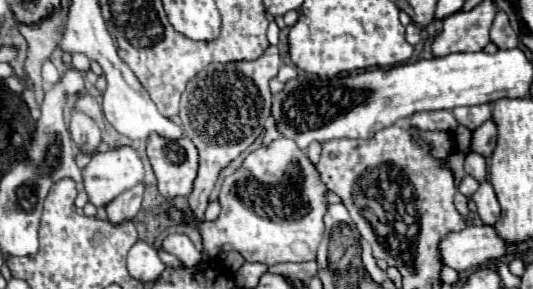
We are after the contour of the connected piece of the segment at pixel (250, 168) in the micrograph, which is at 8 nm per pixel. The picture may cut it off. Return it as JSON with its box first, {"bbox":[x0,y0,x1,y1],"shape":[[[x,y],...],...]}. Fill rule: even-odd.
{"bbox":[166,139,328,265],"shape":[[[276,139],[268,147],[258,147],[256,151],[252,151],[246,157],[242,169],[224,179],[222,193],[220,193],[222,211],[216,221],[188,217],[178,207],[168,207],[166,215],[176,223],[192,225],[202,235],[204,251],[218,251],[218,253],[238,251],[246,261],[258,261],[264,265],[276,265],[284,261],[302,263],[302,261],[316,259],[316,251],[324,233],[322,217],[326,213],[326,191],[328,189],[320,181],[318,171],[308,161],[306,153],[298,151],[298,147],[290,143],[290,139]],[[290,169],[298,169],[298,177],[290,177],[288,175]]]}

